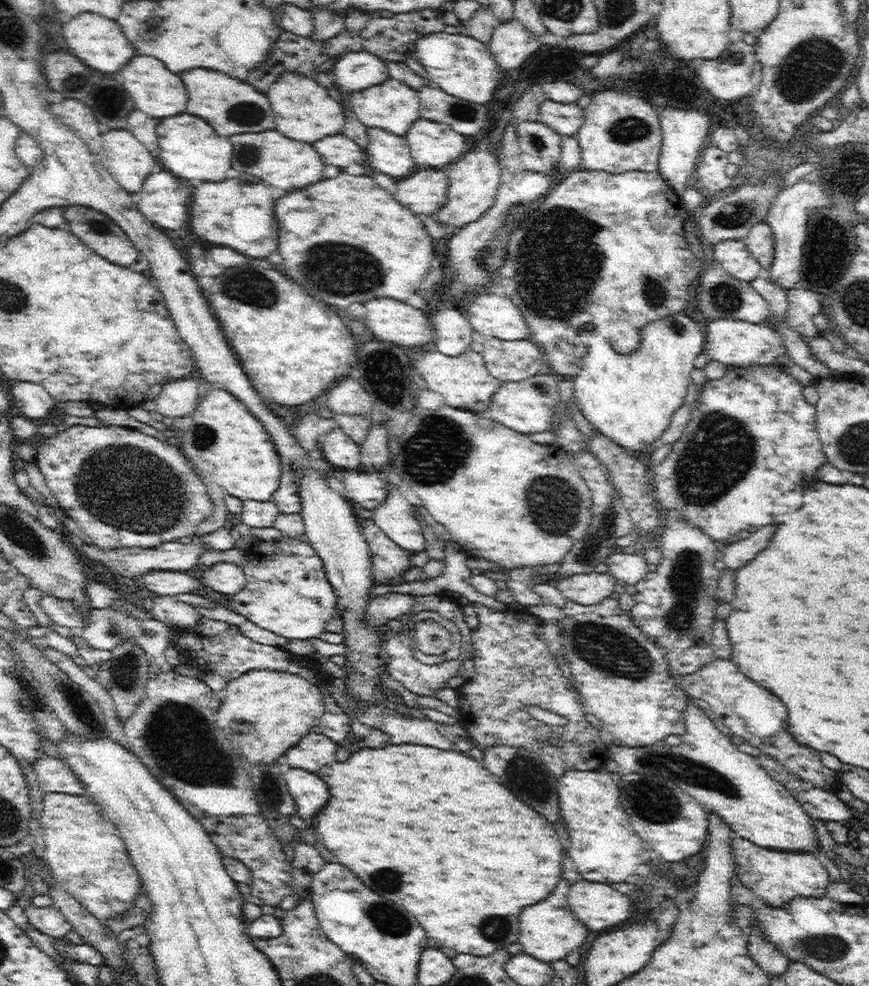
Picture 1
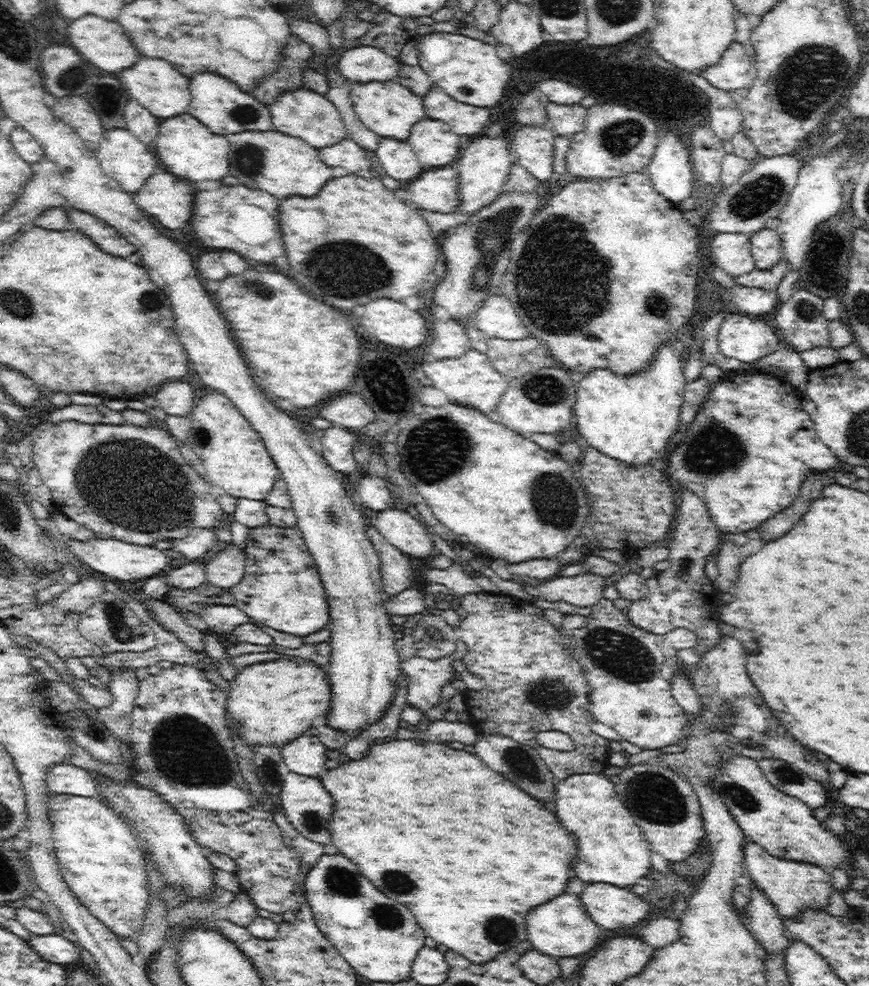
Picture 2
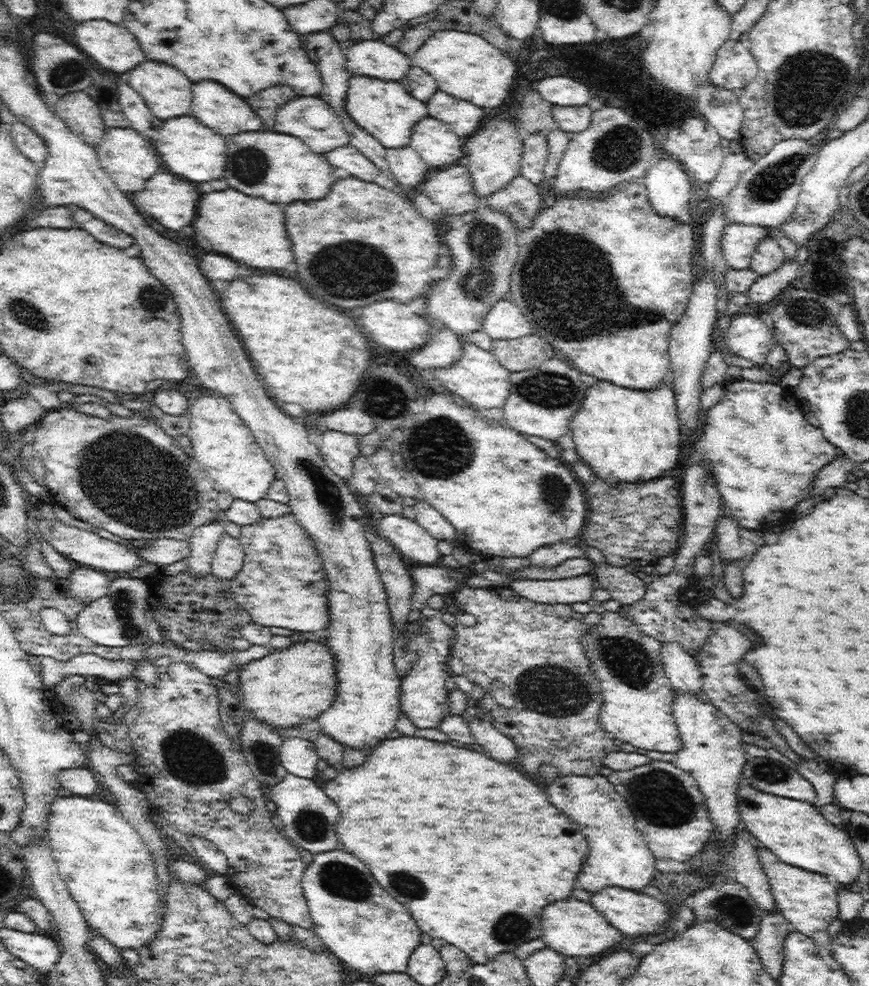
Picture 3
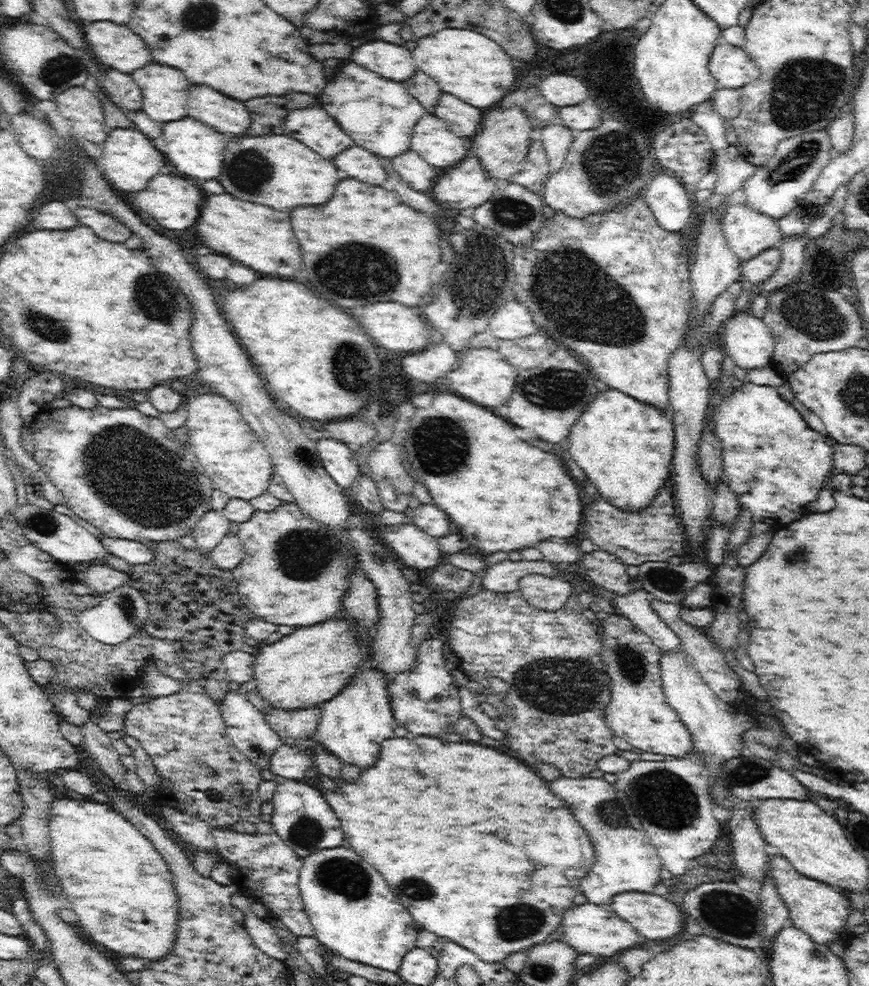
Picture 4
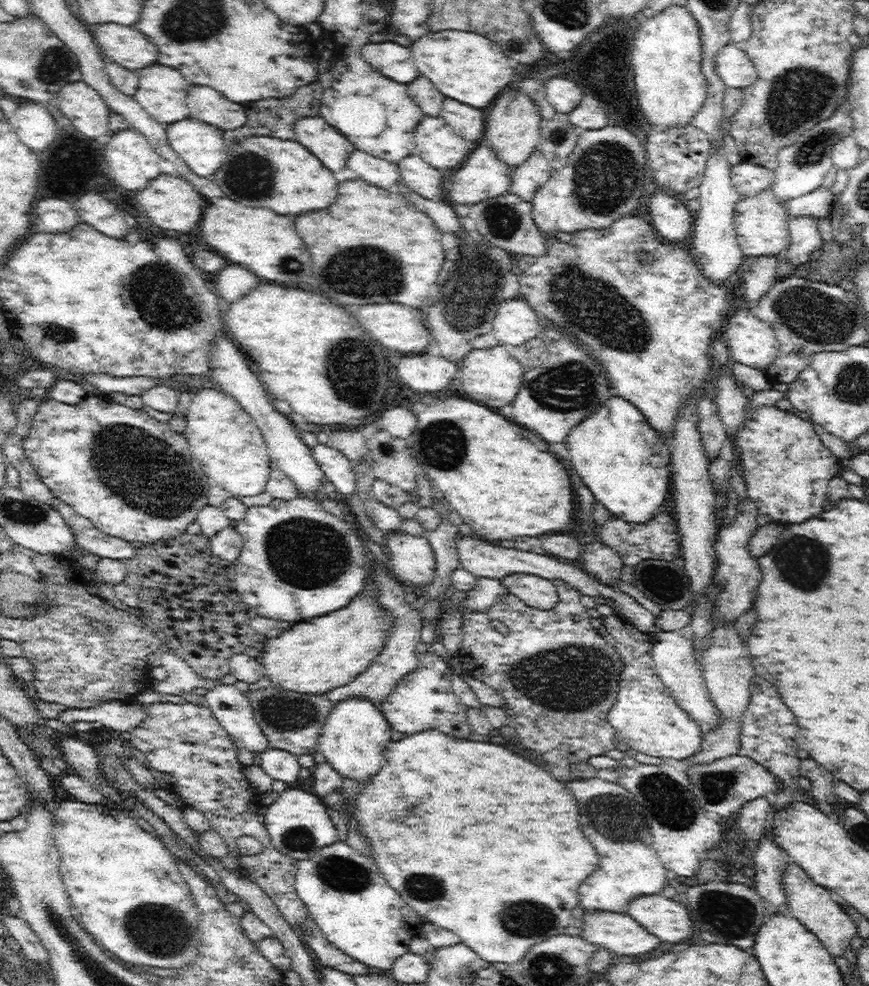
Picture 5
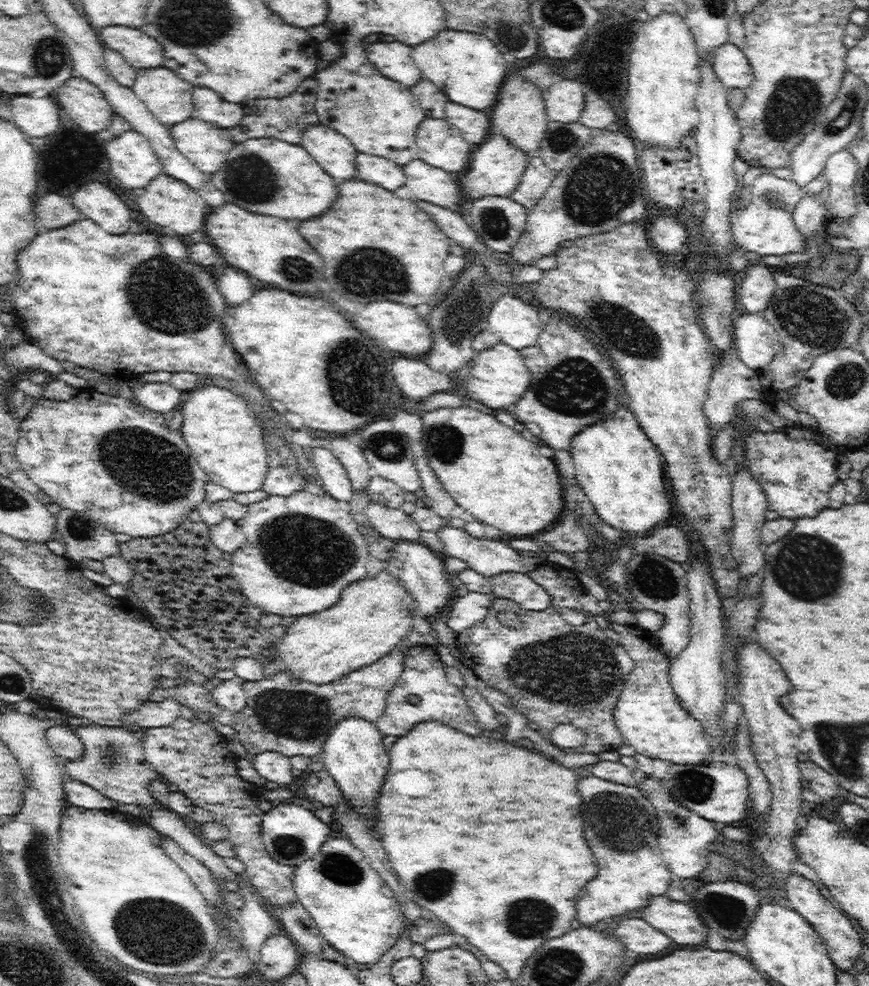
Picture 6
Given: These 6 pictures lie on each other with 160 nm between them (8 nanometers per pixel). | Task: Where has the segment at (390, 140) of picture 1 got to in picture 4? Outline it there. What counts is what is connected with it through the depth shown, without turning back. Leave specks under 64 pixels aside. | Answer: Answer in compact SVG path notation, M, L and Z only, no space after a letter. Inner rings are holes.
M408 149L395 156L390 164L414 190L431 192L437 168L428 164L415 150Z

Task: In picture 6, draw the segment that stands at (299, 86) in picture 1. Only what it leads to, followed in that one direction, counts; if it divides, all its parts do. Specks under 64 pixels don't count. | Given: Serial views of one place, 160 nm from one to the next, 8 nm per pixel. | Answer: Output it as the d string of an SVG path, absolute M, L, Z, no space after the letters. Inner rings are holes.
M320 122L304 131L301 145L332 178L350 180L356 172L358 150L342 136Z

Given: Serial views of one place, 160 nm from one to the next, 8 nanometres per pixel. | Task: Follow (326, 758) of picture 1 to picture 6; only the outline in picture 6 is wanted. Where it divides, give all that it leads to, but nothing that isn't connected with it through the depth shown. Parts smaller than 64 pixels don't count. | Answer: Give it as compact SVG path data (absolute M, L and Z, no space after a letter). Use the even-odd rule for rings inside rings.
M276 751L257 754L252 760L254 769L267 781L284 786L292 781L290 757Z

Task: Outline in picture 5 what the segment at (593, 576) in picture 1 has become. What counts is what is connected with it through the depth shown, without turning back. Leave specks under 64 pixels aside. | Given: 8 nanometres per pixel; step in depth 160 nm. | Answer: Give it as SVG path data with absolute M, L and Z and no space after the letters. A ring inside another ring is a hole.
M514 573L501 579L501 583L510 594L534 609L551 609L559 599L554 582L538 575Z

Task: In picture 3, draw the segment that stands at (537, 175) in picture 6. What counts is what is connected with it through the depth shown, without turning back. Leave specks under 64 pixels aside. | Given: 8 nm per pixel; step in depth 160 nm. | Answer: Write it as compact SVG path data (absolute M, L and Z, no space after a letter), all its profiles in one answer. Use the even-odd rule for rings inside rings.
M546 132L531 134L523 140L523 153L520 175L539 185L544 180L544 171L548 158Z

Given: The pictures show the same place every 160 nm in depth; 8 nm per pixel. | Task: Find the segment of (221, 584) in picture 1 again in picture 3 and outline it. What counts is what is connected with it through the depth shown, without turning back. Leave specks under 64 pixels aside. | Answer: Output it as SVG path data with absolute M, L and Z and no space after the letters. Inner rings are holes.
M225 532L218 541L211 562L211 573L231 581L240 572L244 559L245 550L240 541Z

